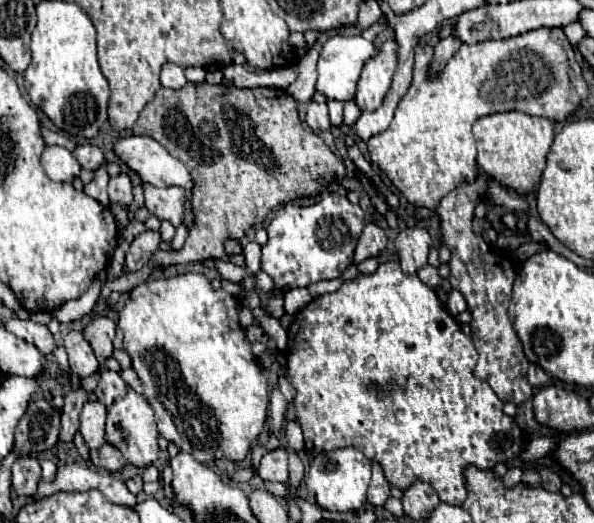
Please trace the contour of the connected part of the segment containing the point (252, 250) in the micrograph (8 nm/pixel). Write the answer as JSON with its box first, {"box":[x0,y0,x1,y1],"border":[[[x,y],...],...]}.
{"box":[244,241,260,273],"border":[[[256,241],[244,245],[244,259],[246,259],[246,267],[256,273],[260,269],[260,245]]]}

